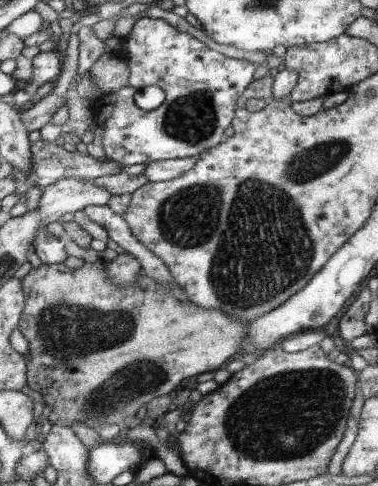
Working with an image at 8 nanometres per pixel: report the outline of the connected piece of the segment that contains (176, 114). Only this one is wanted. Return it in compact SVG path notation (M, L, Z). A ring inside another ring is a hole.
M147 16L135 21L131 32L121 39L119 47L112 53L122 56L123 62L127 62L129 79L127 86L119 91L99 96L95 120L103 128L102 148L105 154L125 167L155 160L182 159L221 145L226 138L225 130L231 126L241 96L253 83L257 68L251 61L229 58L212 50L191 33L183 32L163 18ZM145 86L159 86L164 90L166 97L159 108L144 111L135 104L134 94Z

